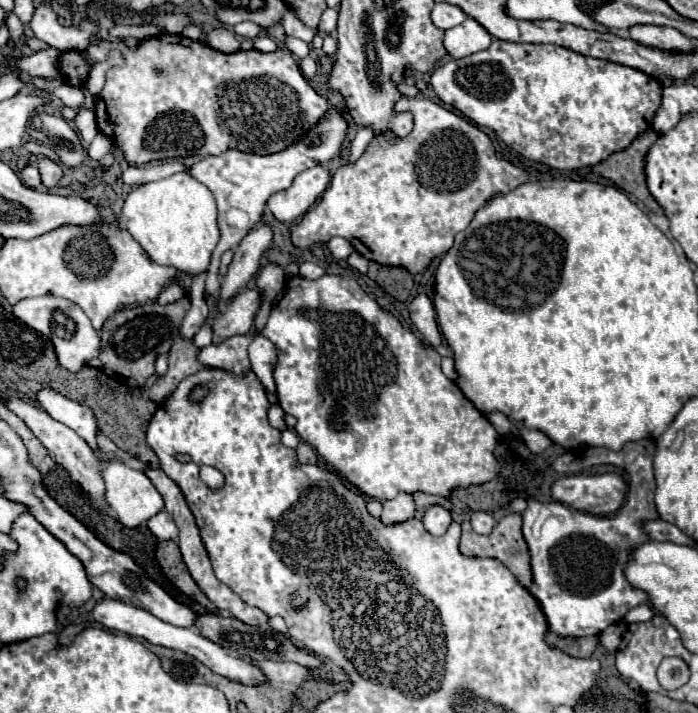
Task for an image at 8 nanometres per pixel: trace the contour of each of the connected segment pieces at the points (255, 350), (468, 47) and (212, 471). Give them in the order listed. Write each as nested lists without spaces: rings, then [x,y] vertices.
[[[263,335],[253,337],[253,341],[249,345],[249,361],[251,361],[251,369],[255,371],[255,375],[267,389],[267,393],[275,395],[273,369],[277,363],[277,351],[275,351],[273,343],[269,339],[265,339]]]
[[[467,17],[461,25],[445,29],[443,45],[453,59],[467,57],[471,53],[487,49],[491,43],[491,35],[471,17]]]
[[[201,467],[200,478],[210,489],[217,490],[223,487],[223,473],[215,467]]]

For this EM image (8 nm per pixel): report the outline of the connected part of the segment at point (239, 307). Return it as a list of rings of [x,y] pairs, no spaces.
[[[245,289],[243,293],[237,293],[217,313],[213,321],[213,341],[223,343],[233,335],[247,335],[259,305],[261,305],[261,293],[257,289],[253,291]]]

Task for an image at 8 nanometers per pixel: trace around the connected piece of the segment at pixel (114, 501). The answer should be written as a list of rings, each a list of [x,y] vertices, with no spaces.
[[[111,461],[105,469],[103,469],[103,479],[107,485],[107,493],[105,499],[109,503],[109,507],[115,511],[117,519],[125,525],[125,527],[137,527],[145,521],[149,521],[153,515],[157,515],[163,509],[163,497],[159,495],[159,491],[153,487],[153,483],[149,481],[149,477],[143,471],[125,467],[119,461]]]

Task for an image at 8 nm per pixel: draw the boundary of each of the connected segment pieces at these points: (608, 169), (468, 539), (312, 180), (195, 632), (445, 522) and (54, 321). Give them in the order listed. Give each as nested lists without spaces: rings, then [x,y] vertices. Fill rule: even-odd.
[[[653,129],[639,135],[625,151],[613,153],[609,159],[595,165],[595,171],[607,179],[611,179],[619,189],[625,193],[635,195],[639,201],[643,201],[645,211],[649,213],[651,221],[663,231],[669,231],[669,219],[663,211],[663,207],[653,199],[653,195],[647,189],[645,179],[645,157],[651,145],[657,141],[657,133]]]
[[[509,513],[505,515],[489,535],[479,535],[471,529],[469,521],[461,523],[463,533],[461,533],[461,553],[467,557],[493,557],[499,559],[515,577],[523,587],[529,587],[531,583],[531,571],[529,571],[529,551],[527,551],[527,543],[525,539],[521,541],[521,515],[519,513]]]
[[[325,165],[311,167],[299,173],[289,189],[271,195],[267,201],[267,207],[275,215],[275,219],[283,223],[291,223],[297,217],[307,213],[307,209],[327,189],[329,181],[331,181],[331,173]]]
[[[101,599],[95,603],[93,607],[93,619],[99,621],[103,627],[111,629],[111,631],[119,631],[119,633],[127,633],[131,637],[141,637],[147,639],[153,645],[161,645],[161,647],[169,647],[169,649],[177,649],[187,653],[189,657],[199,659],[205,667],[209,667],[213,673],[219,673],[231,681],[243,683],[243,685],[265,685],[269,683],[267,675],[255,665],[251,663],[251,659],[245,659],[243,655],[235,655],[229,653],[225,647],[213,643],[211,639],[203,637],[201,631],[197,627],[191,629],[183,629],[183,627],[175,627],[171,623],[165,623],[161,619],[157,619],[155,615],[151,615],[149,611],[143,611],[141,607],[133,607],[129,603],[121,603],[121,601],[113,601],[113,599]]]
[[[431,505],[427,511],[425,511],[425,515],[423,515],[423,519],[421,519],[423,523],[425,523],[425,529],[431,533],[431,535],[443,535],[445,531],[447,531],[447,527],[451,525],[451,513],[445,509],[445,507],[441,507],[441,505]]]
[[[31,297],[31,299],[23,299],[13,307],[13,315],[17,315],[17,319],[21,319],[27,327],[43,333],[55,347],[57,359],[59,363],[69,369],[69,371],[79,371],[83,369],[87,359],[93,359],[99,355],[101,351],[101,341],[99,341],[99,333],[91,327],[89,317],[71,301],[61,299],[61,297]]]

